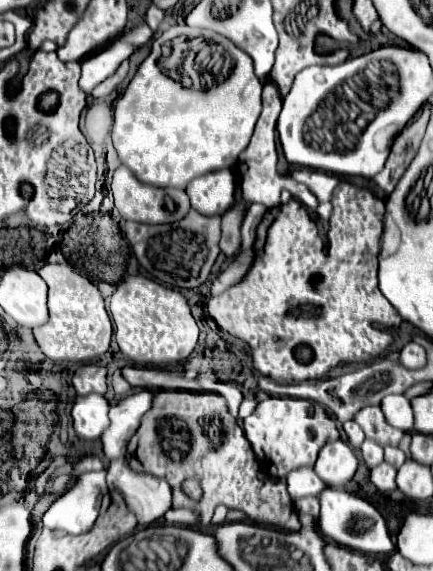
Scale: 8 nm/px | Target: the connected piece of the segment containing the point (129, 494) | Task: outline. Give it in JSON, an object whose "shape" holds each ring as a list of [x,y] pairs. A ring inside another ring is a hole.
{"shape":[[[124,457],[110,461],[106,481],[126,495],[124,501],[138,517],[140,527],[148,527],[172,507],[170,485],[148,473],[132,471]]]}

